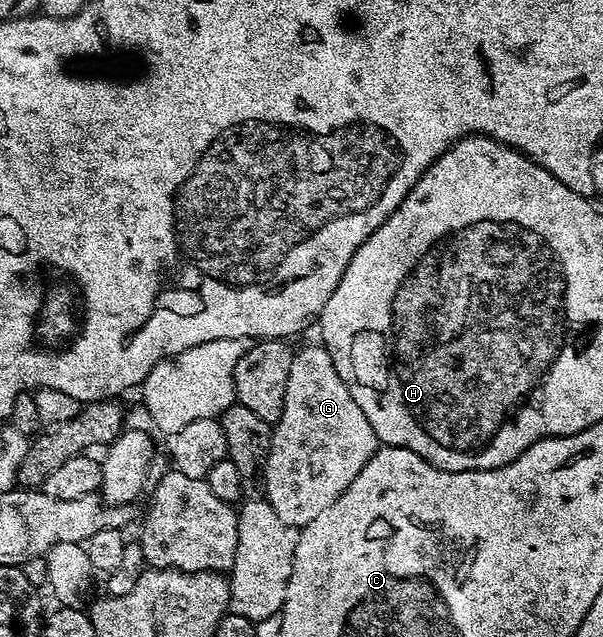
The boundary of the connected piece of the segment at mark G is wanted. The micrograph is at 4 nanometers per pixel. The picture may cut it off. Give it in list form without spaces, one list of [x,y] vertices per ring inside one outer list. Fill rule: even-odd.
[[[311,343],[308,349],[296,352],[289,371],[289,387],[285,389],[285,407],[279,420],[274,422],[271,450],[265,470],[265,500],[268,501],[285,524],[302,527],[313,523],[329,503],[333,503],[357,479],[361,467],[369,463],[377,448],[375,432],[365,419],[365,411],[357,407],[349,387],[340,377],[329,351],[322,344]]]

